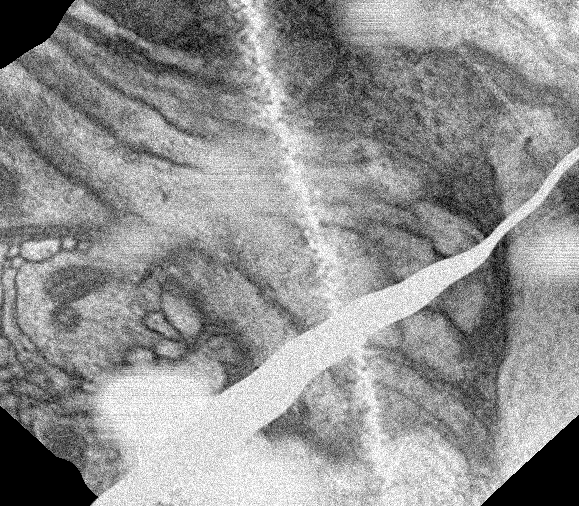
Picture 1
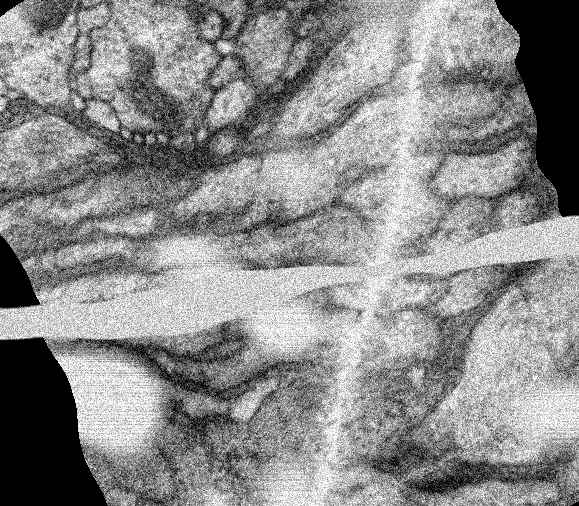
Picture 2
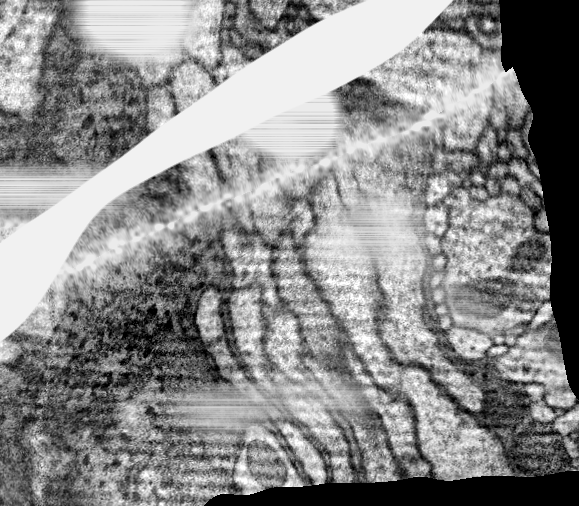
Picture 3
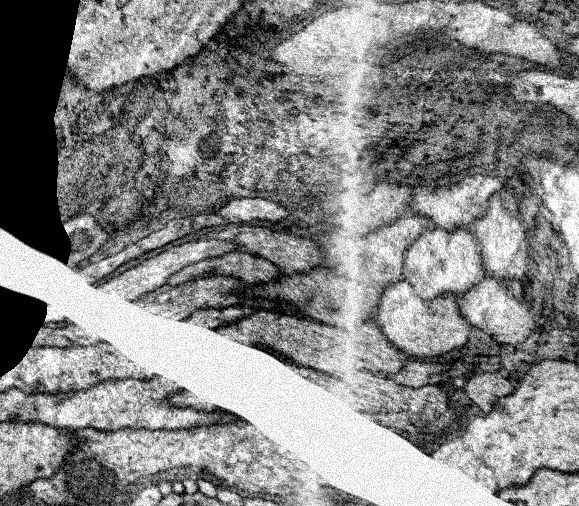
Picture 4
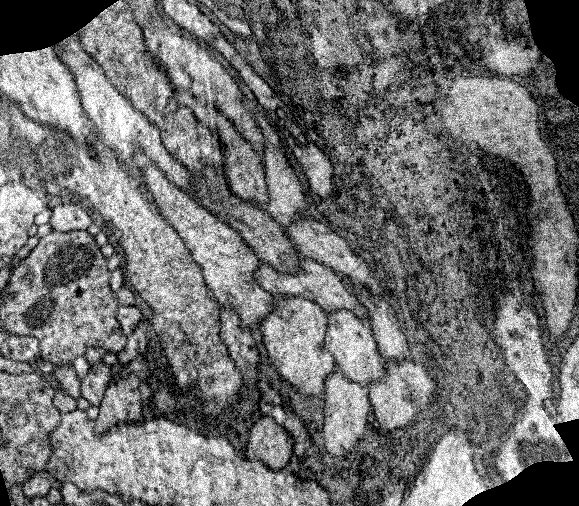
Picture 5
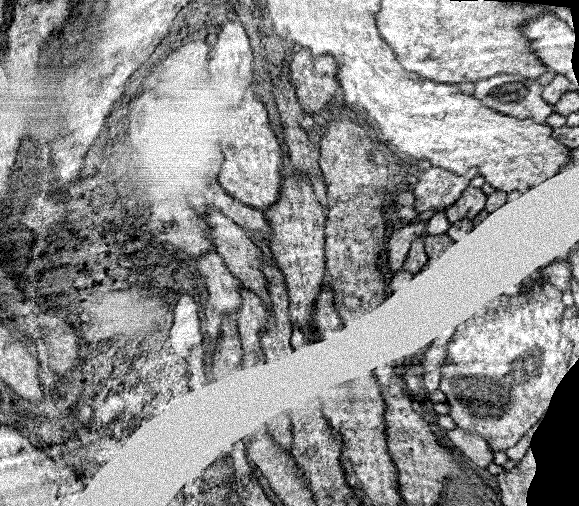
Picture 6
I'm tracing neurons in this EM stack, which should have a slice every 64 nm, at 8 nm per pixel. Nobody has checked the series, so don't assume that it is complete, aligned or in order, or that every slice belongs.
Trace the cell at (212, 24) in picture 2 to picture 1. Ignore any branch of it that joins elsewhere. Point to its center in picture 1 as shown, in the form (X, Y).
(140, 360)

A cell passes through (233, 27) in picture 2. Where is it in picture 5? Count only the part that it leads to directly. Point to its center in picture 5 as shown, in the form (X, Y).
(92, 383)

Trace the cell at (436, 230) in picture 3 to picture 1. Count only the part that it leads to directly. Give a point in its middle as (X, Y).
(154, 321)

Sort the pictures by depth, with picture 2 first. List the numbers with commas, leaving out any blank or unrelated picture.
2, 1, 6, 4, 5, 3

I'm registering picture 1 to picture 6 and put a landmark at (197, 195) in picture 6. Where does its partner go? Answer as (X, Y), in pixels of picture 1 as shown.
(353, 201)

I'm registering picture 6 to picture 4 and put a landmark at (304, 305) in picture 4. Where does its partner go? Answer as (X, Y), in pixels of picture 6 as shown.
(272, 283)

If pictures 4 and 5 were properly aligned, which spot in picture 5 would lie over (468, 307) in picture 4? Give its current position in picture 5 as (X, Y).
(342, 390)

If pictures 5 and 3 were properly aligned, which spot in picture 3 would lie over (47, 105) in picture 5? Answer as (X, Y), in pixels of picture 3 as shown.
(454, 433)

